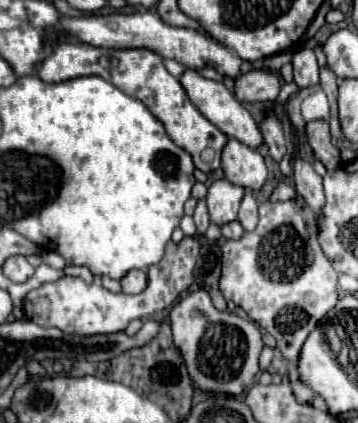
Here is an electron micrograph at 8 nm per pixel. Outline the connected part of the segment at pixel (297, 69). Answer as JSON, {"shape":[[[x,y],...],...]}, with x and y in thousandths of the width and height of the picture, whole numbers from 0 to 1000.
{"shape":[[[832,116],[816,135],[816,154],[821,154],[821,196],[838,210],[888,196],[888,149],[872,116]]]}

